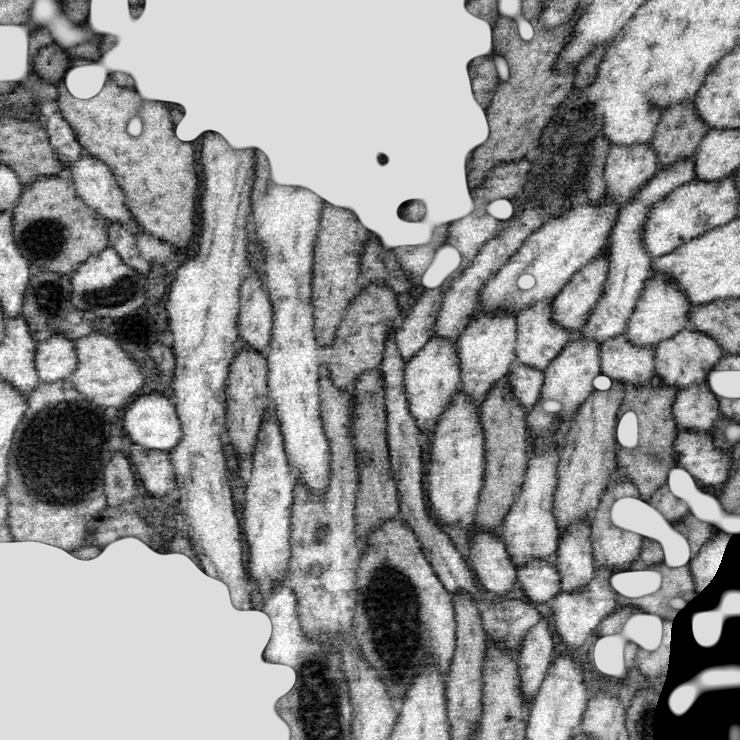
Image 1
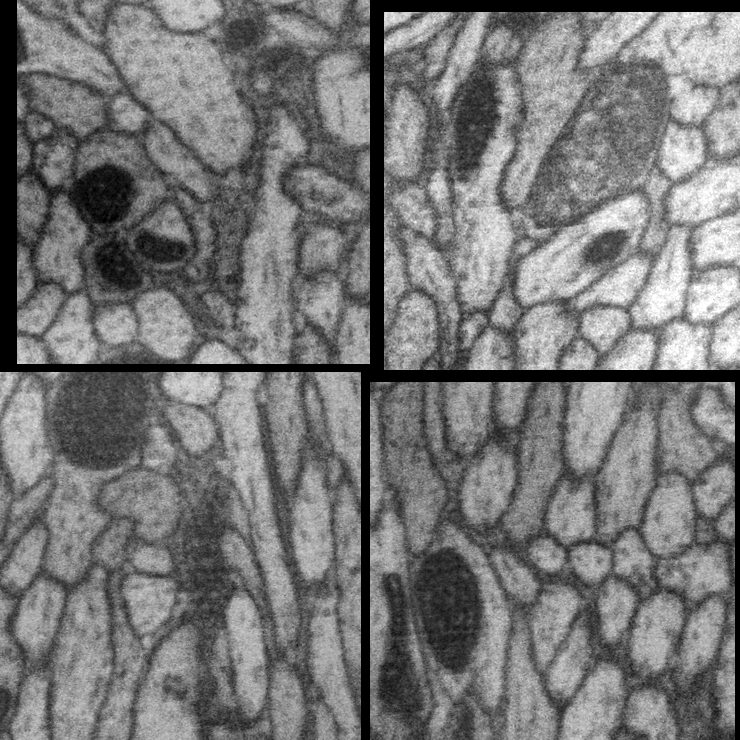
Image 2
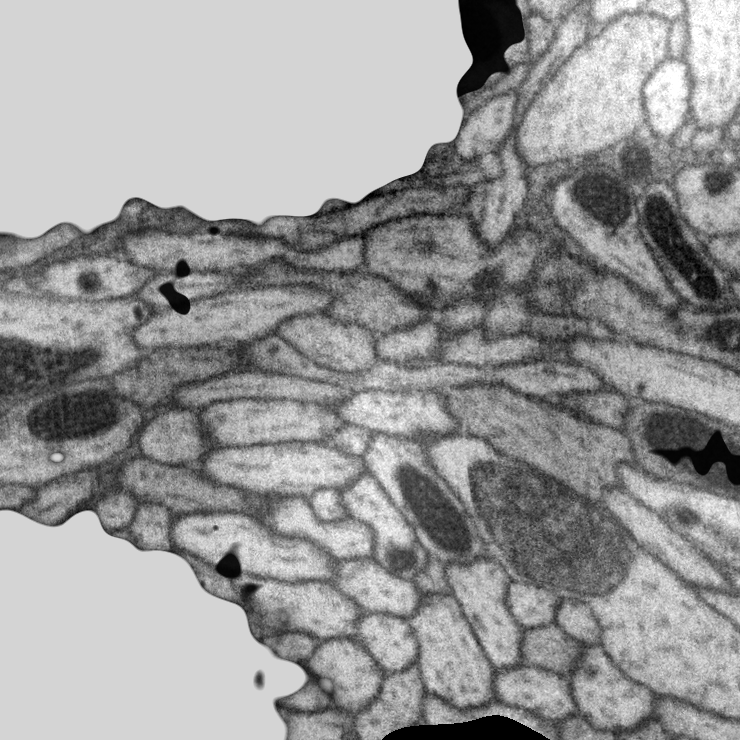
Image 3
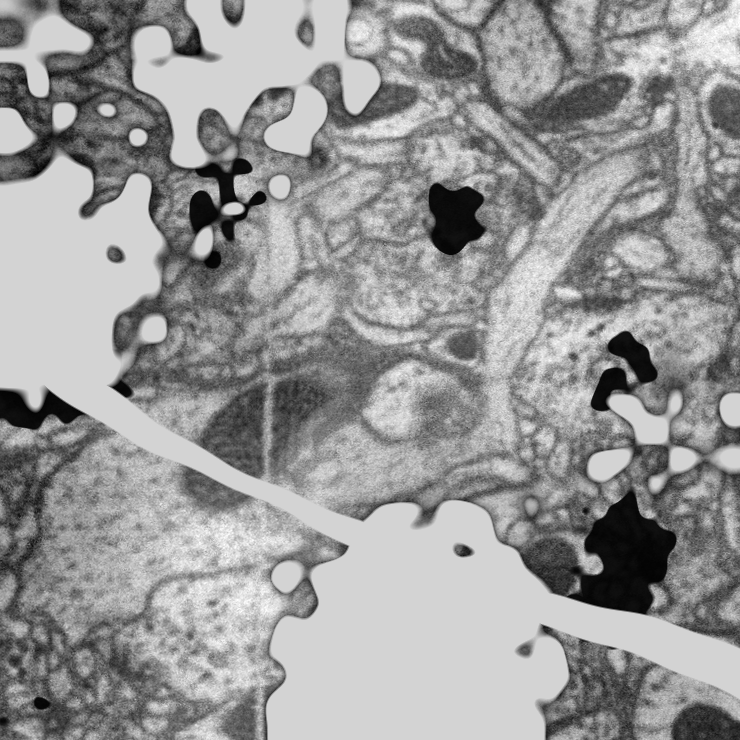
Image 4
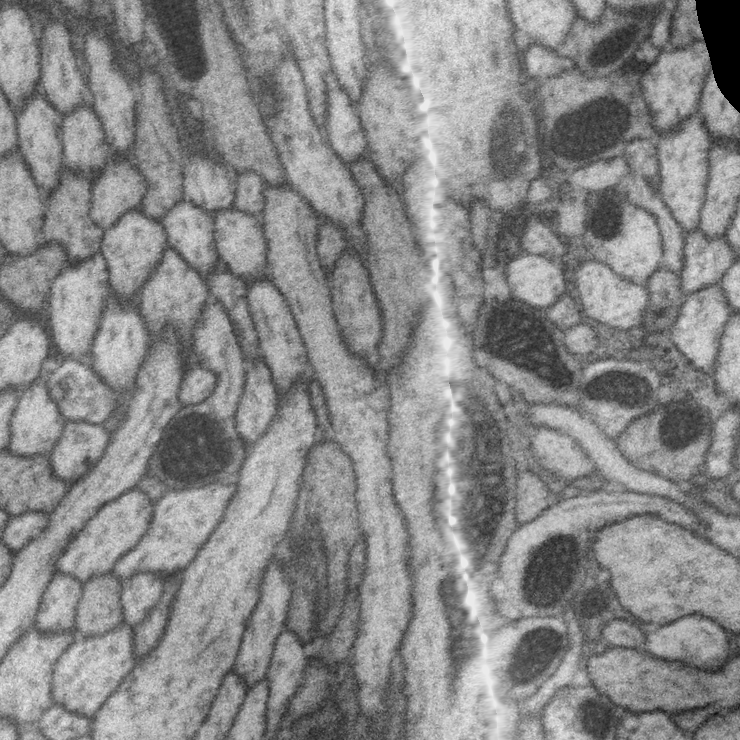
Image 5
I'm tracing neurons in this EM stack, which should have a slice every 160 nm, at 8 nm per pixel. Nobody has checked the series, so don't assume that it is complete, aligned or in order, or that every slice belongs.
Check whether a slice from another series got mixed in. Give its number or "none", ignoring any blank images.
4

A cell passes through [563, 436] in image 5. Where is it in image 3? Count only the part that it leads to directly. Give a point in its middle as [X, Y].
[487, 129]

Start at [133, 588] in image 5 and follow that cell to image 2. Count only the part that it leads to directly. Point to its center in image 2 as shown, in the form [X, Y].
[684, 150]

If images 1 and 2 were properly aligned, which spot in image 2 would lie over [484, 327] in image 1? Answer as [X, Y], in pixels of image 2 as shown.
[550, 287]

